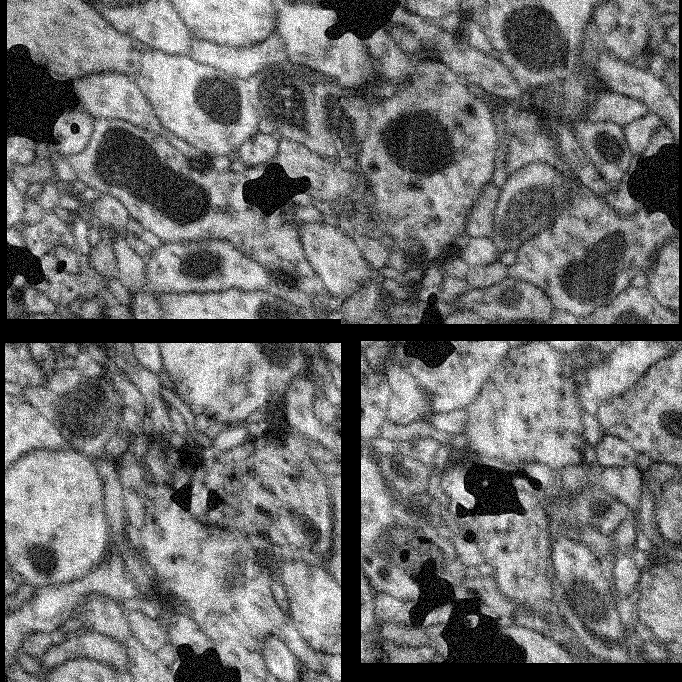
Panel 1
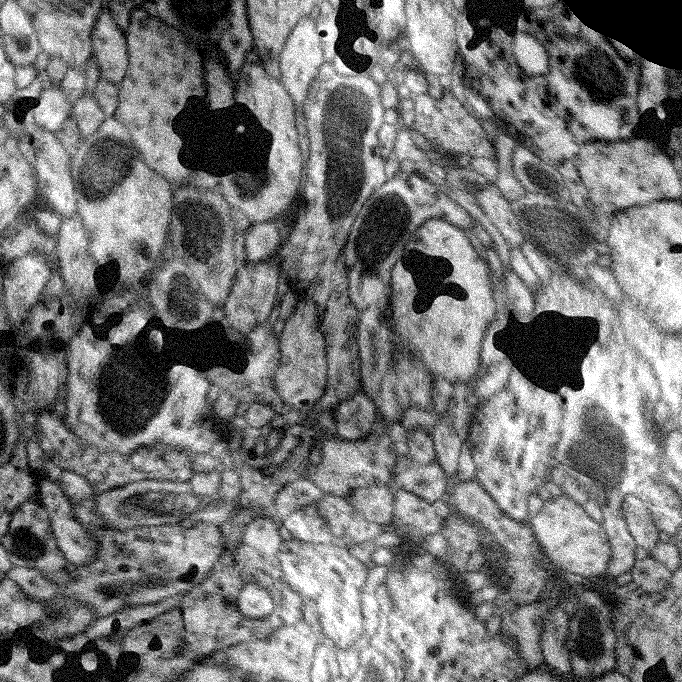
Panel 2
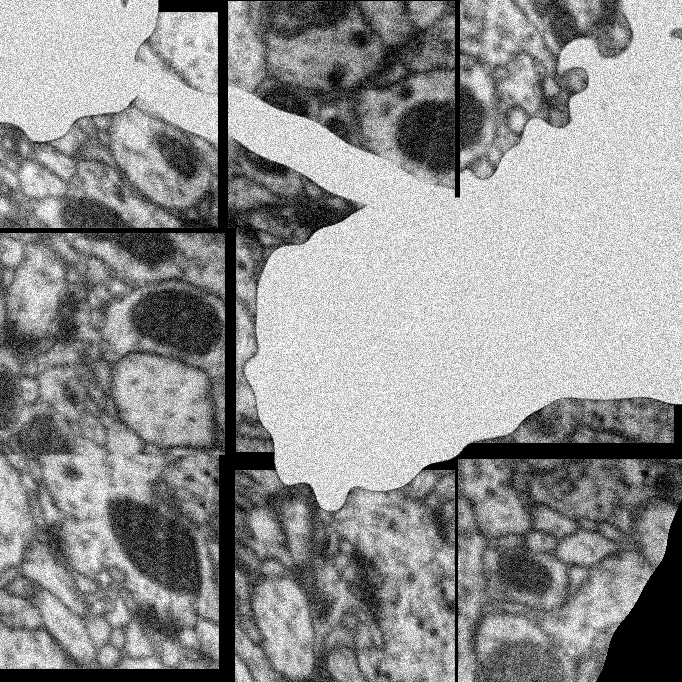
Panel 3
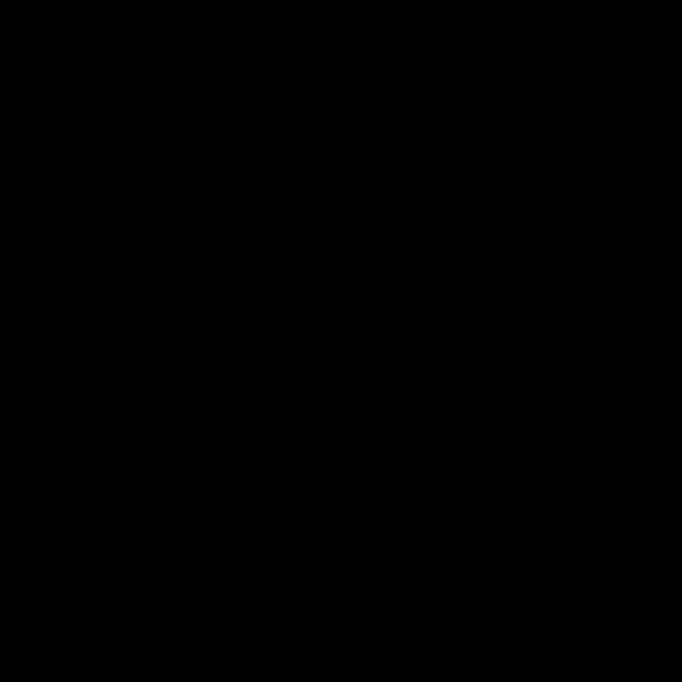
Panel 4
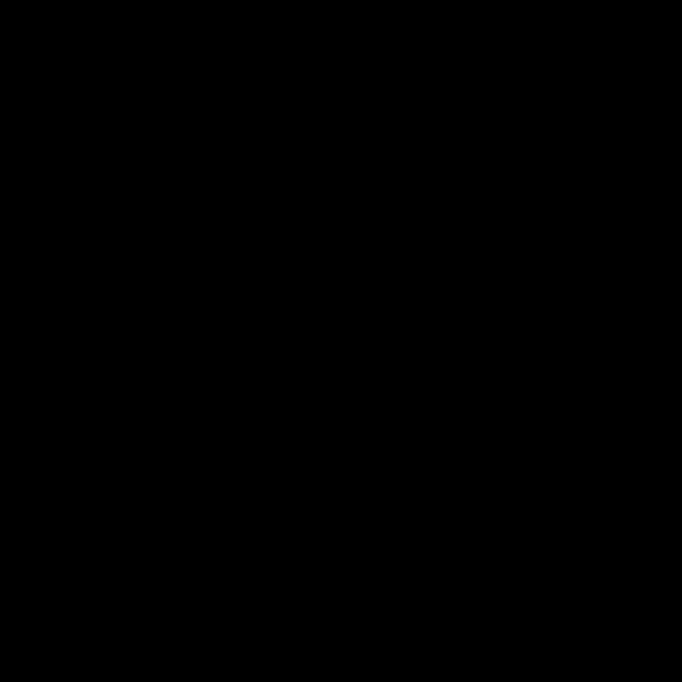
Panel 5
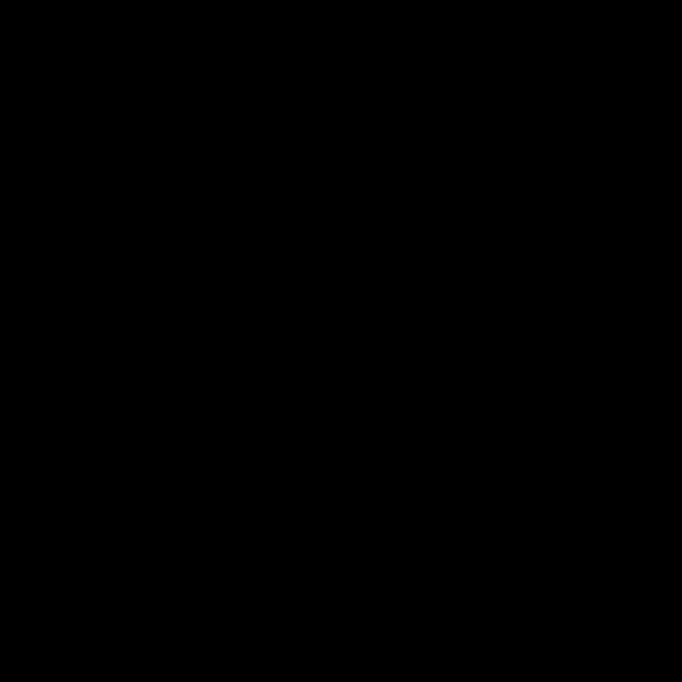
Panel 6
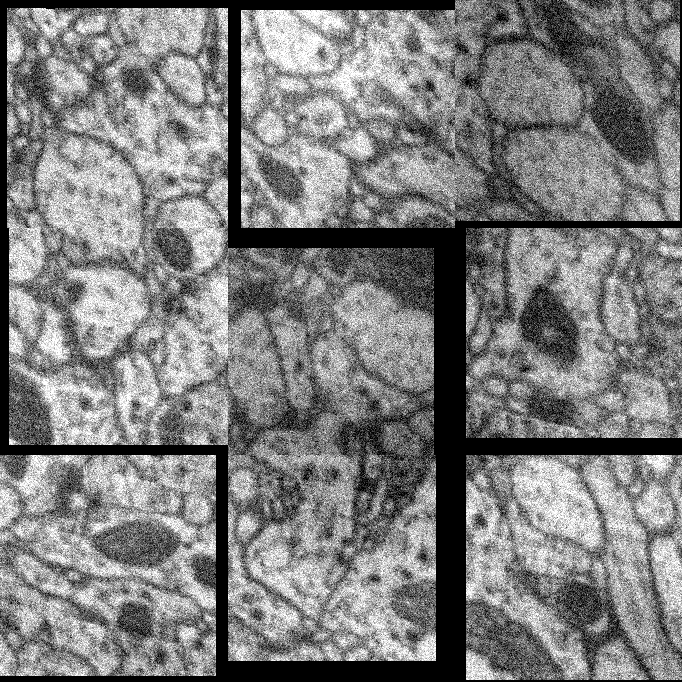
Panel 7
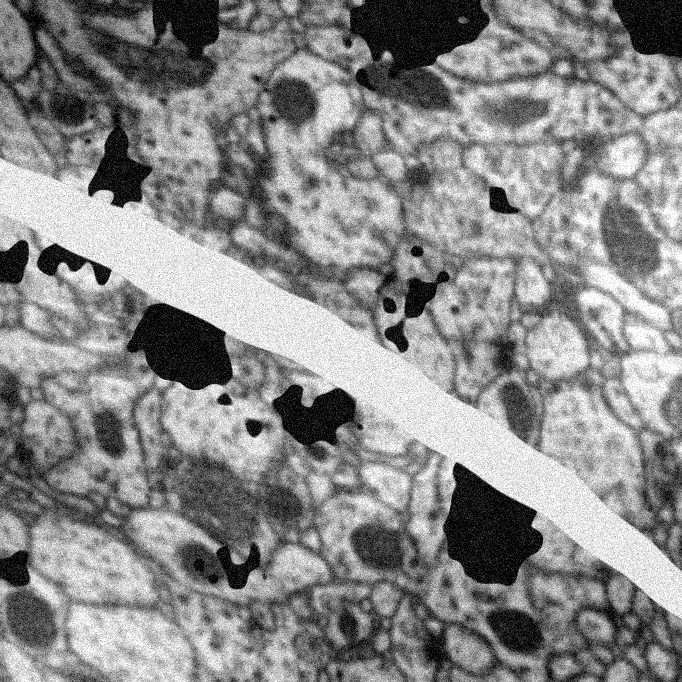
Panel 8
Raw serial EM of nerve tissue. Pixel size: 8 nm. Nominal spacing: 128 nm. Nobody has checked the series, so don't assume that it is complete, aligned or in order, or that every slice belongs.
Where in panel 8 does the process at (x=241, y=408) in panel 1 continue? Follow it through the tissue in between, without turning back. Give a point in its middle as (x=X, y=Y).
(x=205, y=414)

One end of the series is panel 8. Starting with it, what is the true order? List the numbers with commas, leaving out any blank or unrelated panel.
8, 7, 3, 2, 1

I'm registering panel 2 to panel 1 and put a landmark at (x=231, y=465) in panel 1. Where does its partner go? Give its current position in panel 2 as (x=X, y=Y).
(x=513, y=405)

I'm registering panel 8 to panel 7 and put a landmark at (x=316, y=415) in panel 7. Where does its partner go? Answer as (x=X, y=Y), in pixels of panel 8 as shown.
(x=335, y=282)

